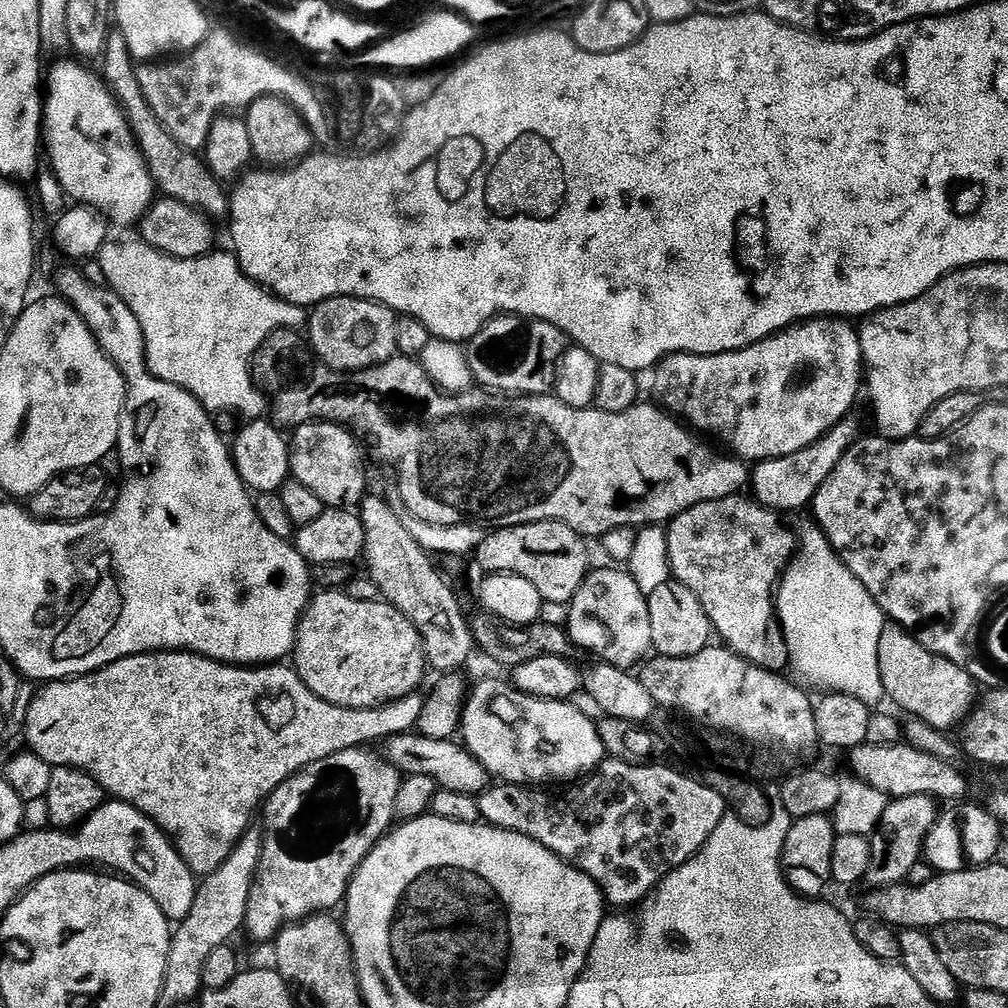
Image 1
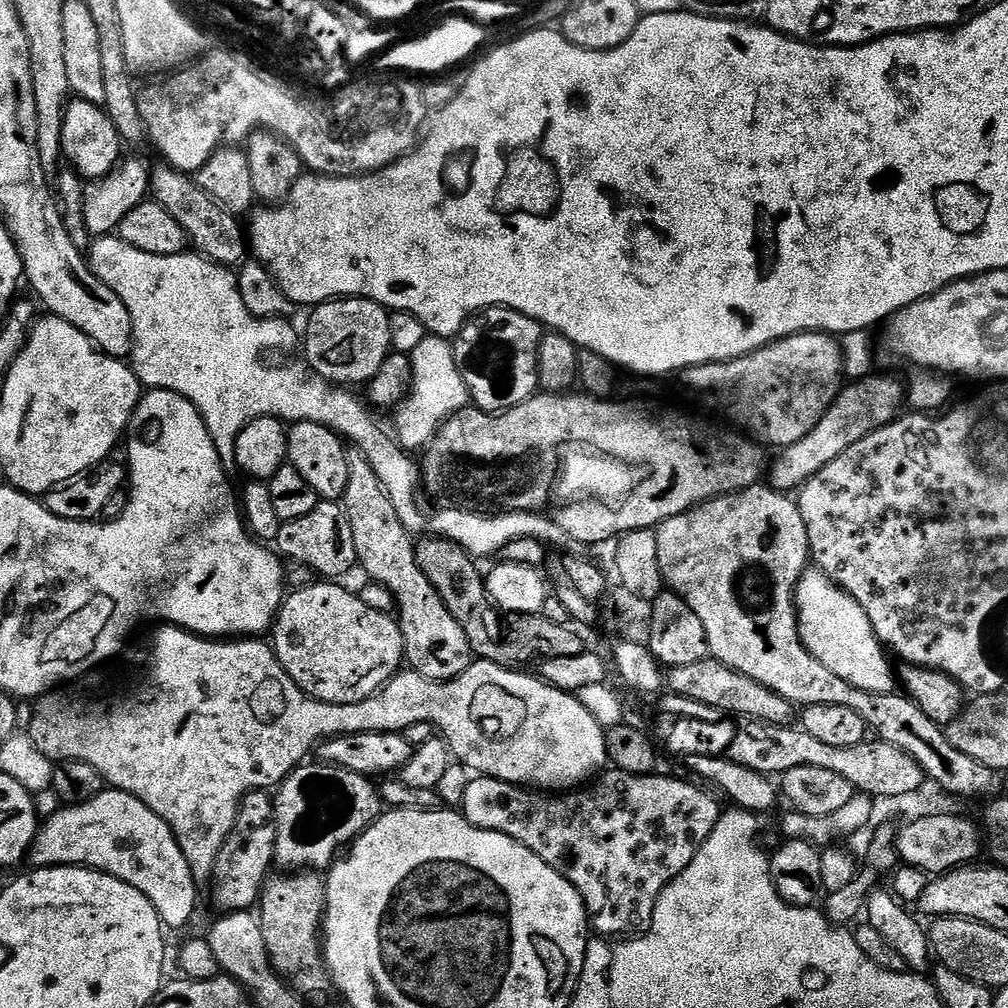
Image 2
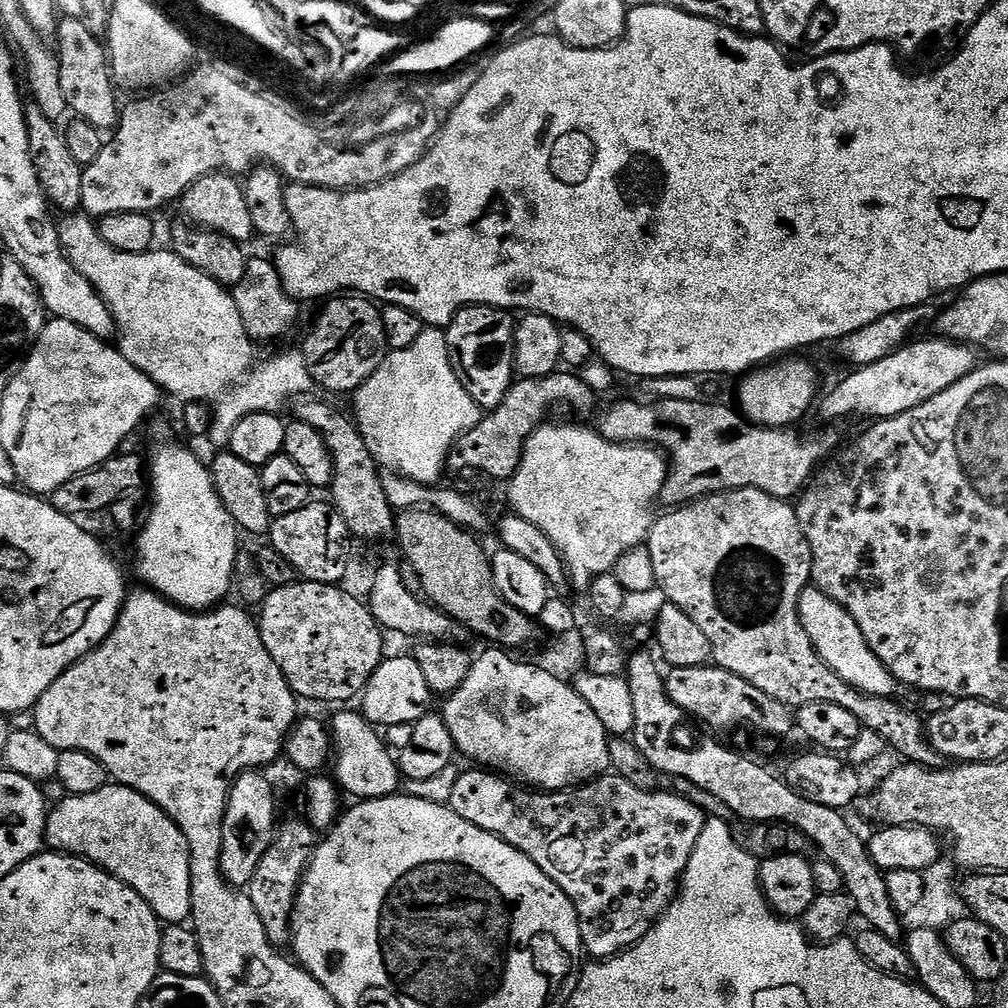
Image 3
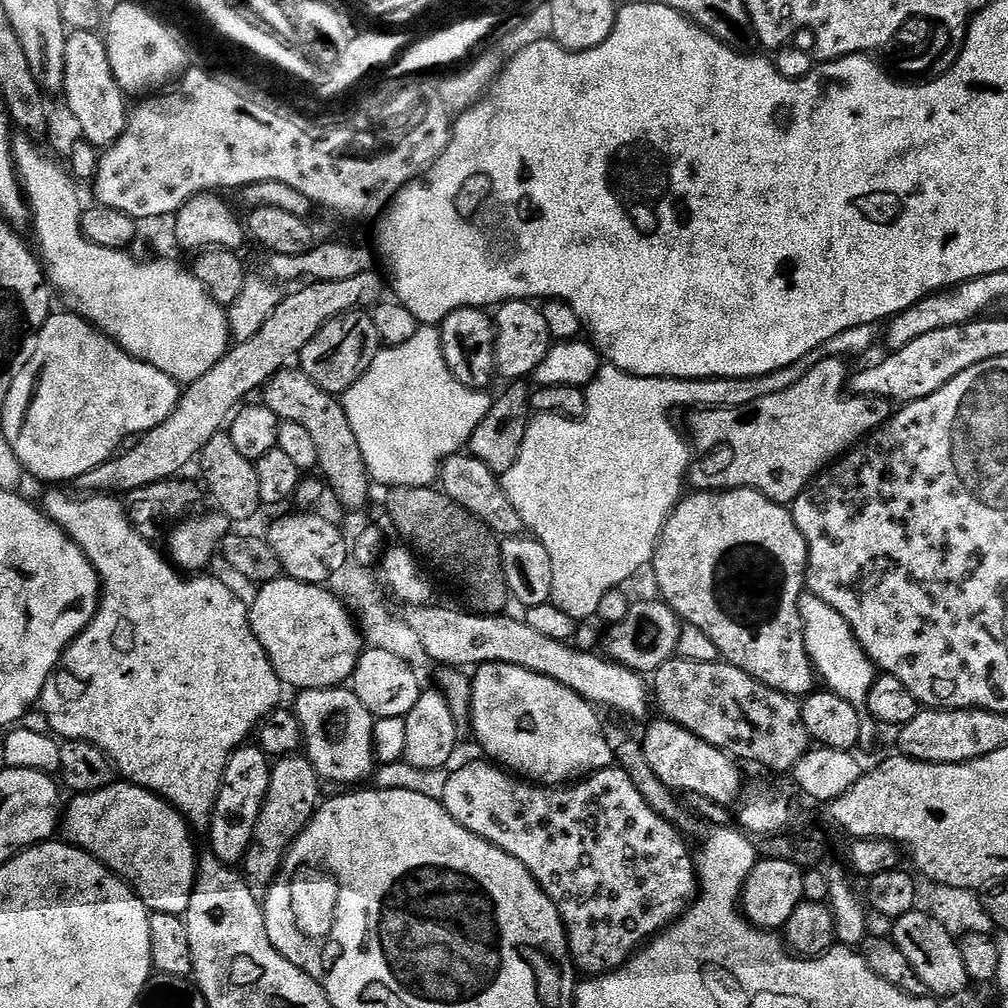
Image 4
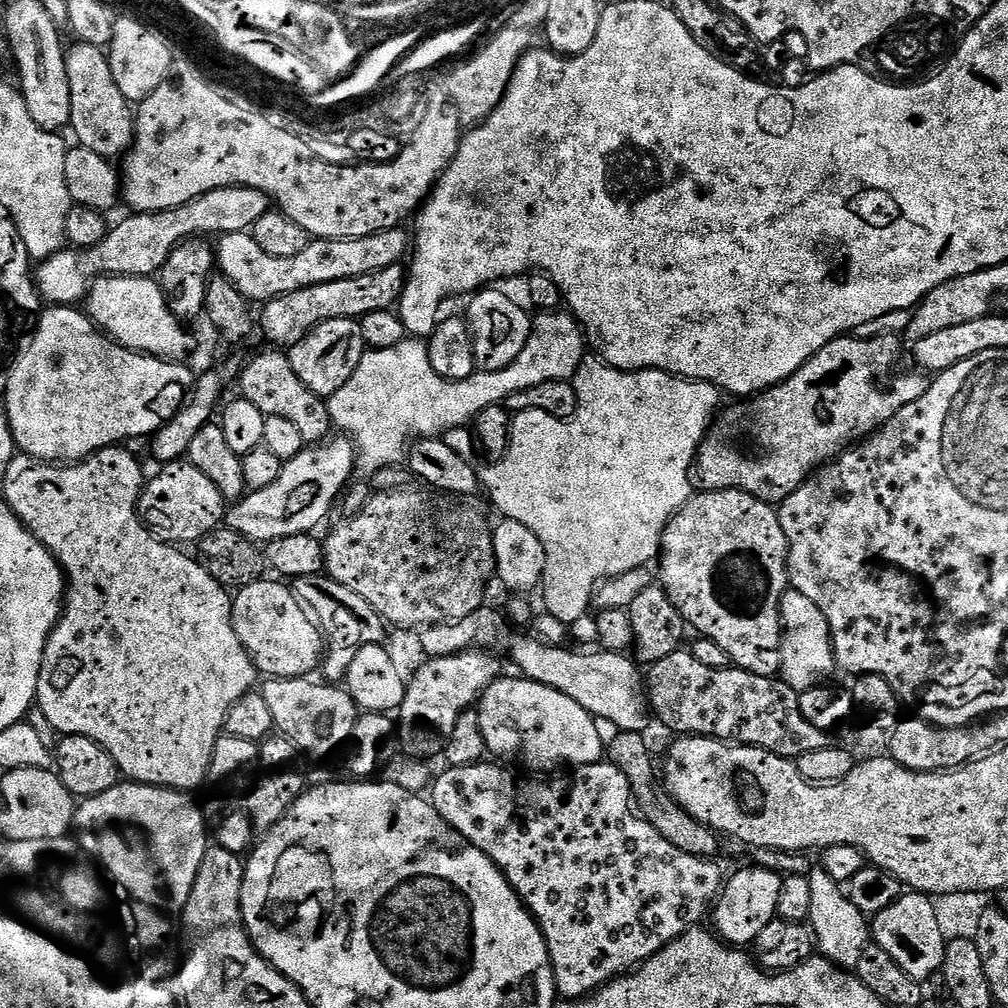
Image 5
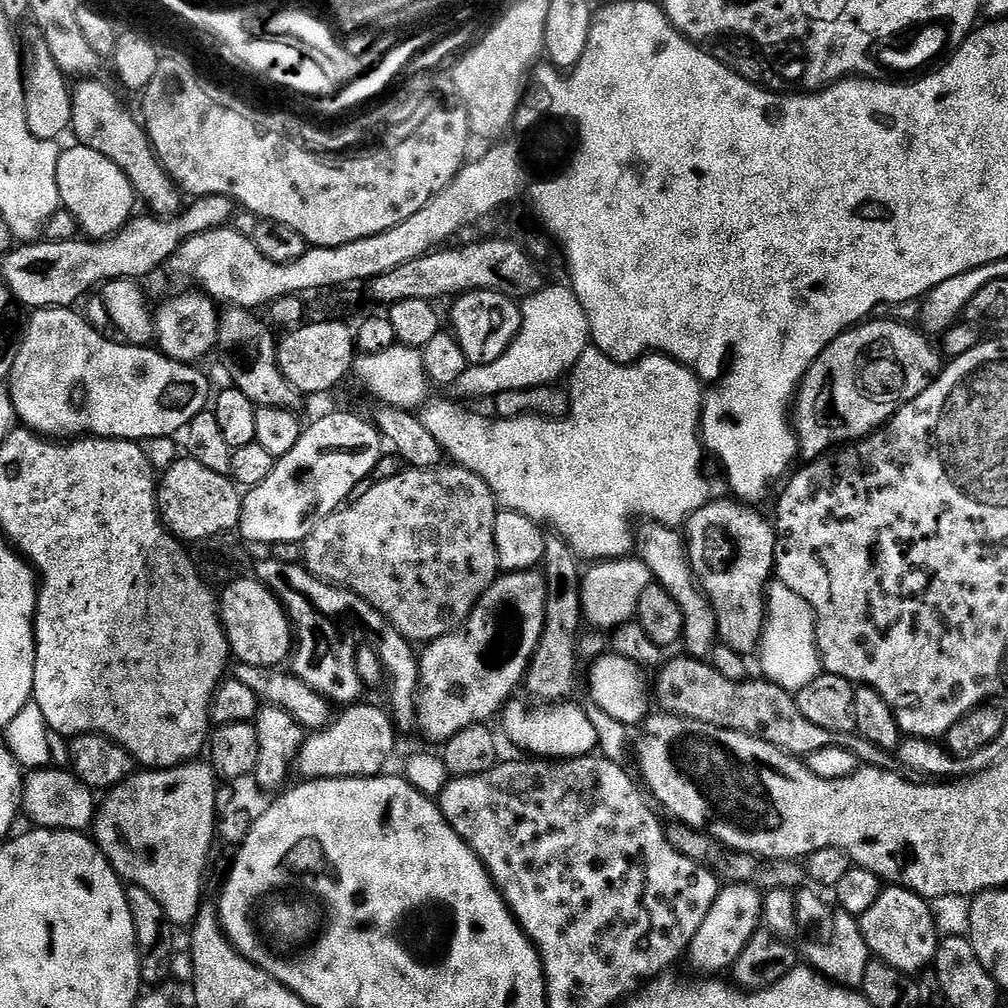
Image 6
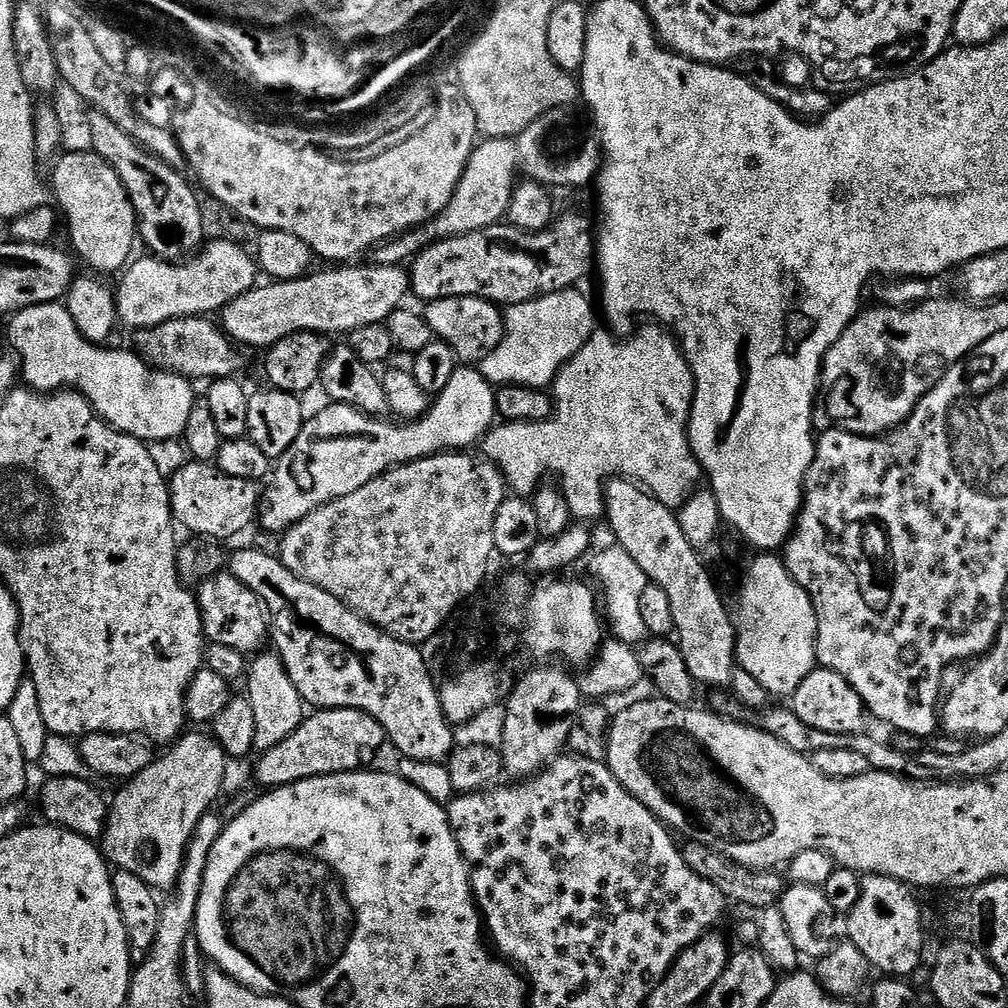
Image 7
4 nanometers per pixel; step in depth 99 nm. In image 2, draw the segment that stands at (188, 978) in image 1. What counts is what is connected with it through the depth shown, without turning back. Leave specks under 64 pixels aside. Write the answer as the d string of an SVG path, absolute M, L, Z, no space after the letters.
M267 791L250 792L244 797L236 824L218 854L210 887L216 904L225 913L251 909L259 901L276 859L274 800Z

